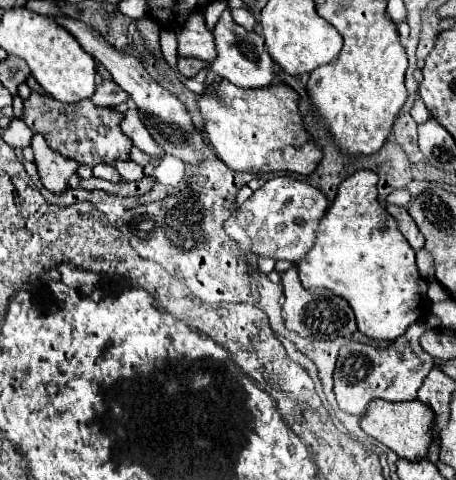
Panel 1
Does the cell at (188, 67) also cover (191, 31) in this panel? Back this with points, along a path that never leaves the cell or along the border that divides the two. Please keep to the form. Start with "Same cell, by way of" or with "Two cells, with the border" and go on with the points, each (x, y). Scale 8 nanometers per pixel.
Two cells, with the border (179, 58), (184, 57), (187, 59), (198, 59), (201, 61), (207, 61), (207, 63), (210, 64)

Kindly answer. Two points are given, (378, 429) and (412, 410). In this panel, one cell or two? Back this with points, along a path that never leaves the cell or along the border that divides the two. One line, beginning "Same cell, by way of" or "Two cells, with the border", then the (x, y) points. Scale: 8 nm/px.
Same cell, by way of (381, 423), (404, 412)

